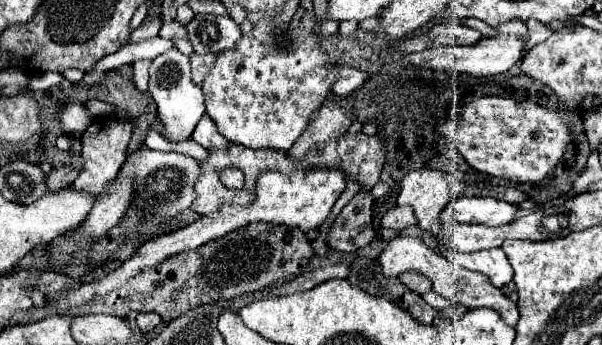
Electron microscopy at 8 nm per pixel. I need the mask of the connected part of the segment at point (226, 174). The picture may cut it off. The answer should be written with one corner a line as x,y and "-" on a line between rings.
227,167
221,171
219,175
221,183
227,187
227,189
241,189
243,187
243,171
235,169
235,167

